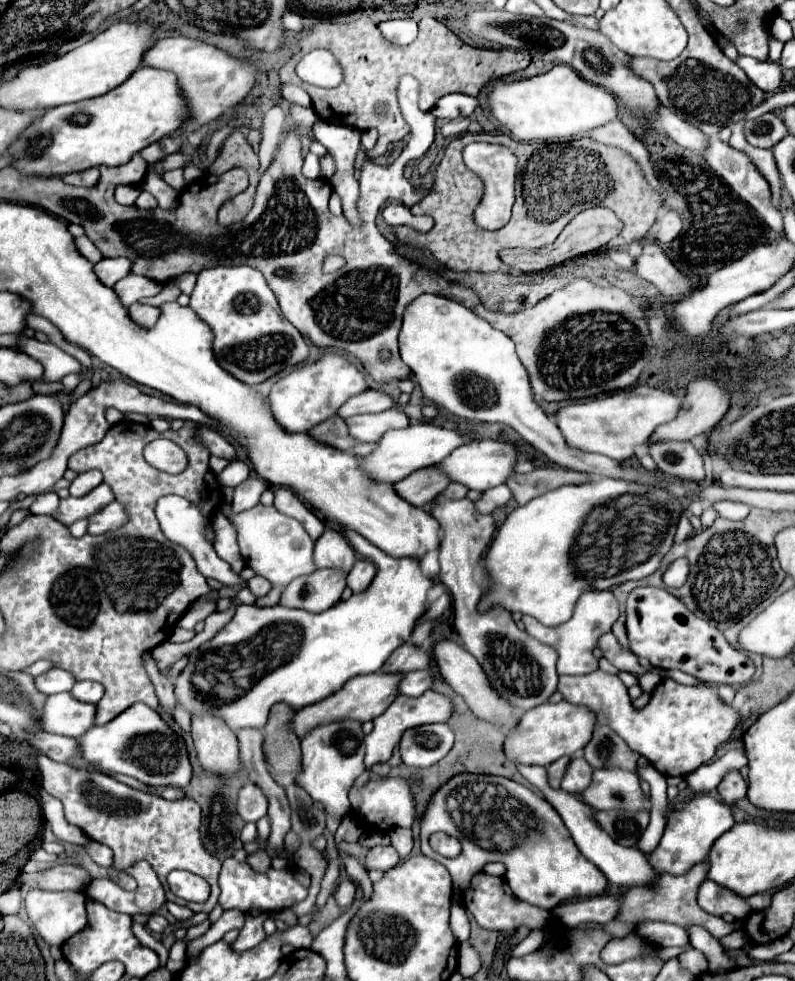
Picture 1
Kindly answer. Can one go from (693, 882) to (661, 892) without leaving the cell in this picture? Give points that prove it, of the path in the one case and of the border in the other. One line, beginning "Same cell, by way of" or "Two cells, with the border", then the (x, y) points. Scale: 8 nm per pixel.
Same cell, by way of (685, 887)

